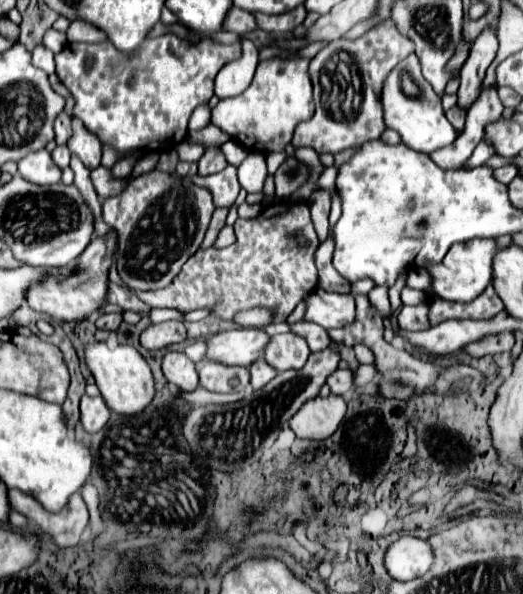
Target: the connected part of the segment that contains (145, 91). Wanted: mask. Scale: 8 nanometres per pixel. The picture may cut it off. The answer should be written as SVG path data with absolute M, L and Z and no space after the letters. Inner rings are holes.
M161 35L143 41L135 53L119 53L107 43L69 43L55 55L57 77L75 97L75 117L95 133L103 143L113 145L117 151L145 149L145 151L169 151L185 141L187 123L195 107L207 103L213 97L213 81L221 67L241 57L241 45L217 45L209 39L201 39L197 45L187 45L177 35ZM87 59L93 59L87 67Z

